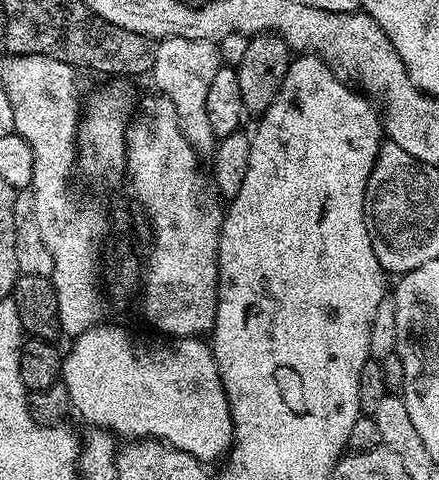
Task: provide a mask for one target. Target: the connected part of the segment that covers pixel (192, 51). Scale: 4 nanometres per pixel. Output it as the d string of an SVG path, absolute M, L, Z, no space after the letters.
M168 38L154 50L152 79L157 91L172 102L176 110L176 122L180 122L180 134L188 140L199 157L206 158L214 151L216 137L208 123L208 89L216 70L220 67L219 45L212 40L196 38Z

